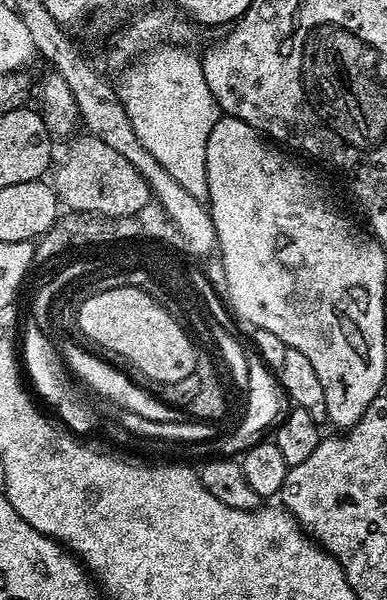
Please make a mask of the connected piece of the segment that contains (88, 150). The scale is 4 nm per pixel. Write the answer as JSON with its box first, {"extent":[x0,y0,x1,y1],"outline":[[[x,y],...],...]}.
{"extent":[54,134,150,216],"outline":[[[84,134],[81,140],[72,144],[68,157],[55,169],[54,187],[59,203],[65,209],[74,212],[92,212],[104,216],[135,216],[141,215],[143,208],[150,201],[148,183],[134,170],[118,150],[106,146],[97,136]]]}

